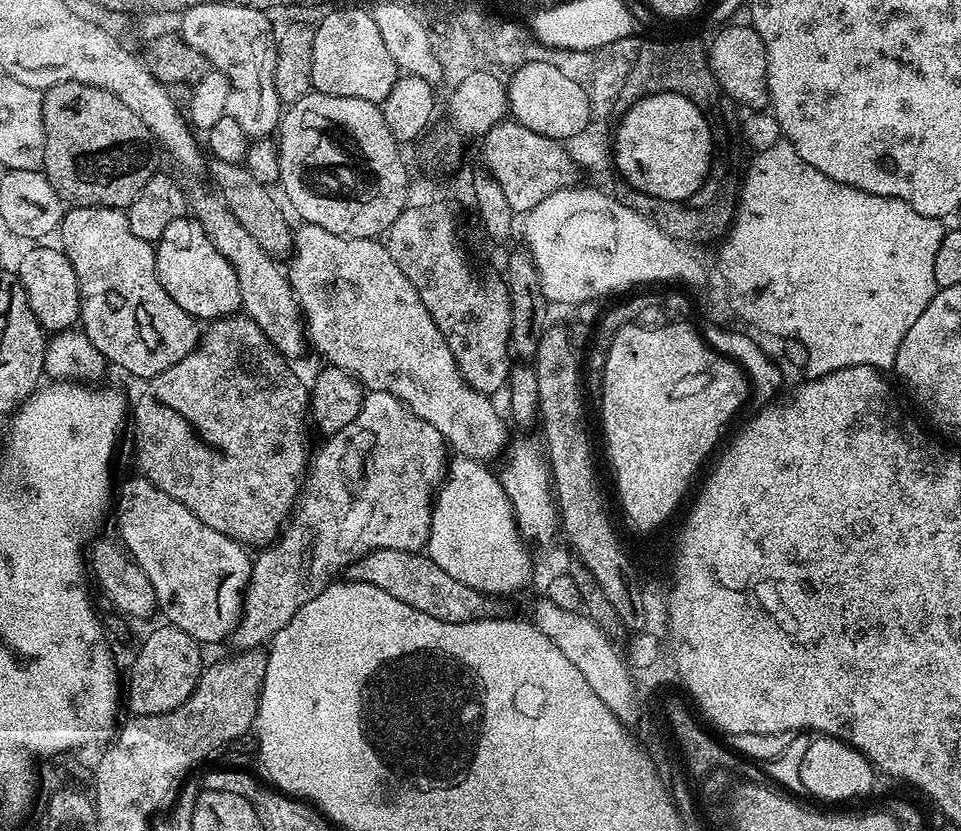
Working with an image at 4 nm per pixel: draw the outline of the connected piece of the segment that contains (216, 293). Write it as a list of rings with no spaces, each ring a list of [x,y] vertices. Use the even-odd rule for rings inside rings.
[[[194,218],[170,222],[155,250],[158,278],[166,294],[170,294],[186,314],[195,316],[200,322],[211,322],[241,311],[238,274],[234,274],[234,266],[218,254],[218,246],[206,238],[206,230],[202,230]]]

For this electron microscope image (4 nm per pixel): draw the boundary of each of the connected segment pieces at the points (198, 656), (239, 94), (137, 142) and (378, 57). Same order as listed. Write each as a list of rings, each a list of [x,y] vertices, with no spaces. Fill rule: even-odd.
[[[167,622],[161,623],[161,628],[156,628],[140,644],[136,652],[136,661],[132,664],[128,676],[126,672],[126,689],[124,696],[126,708],[132,716],[153,716],[154,714],[166,714],[186,698],[198,686],[200,673],[206,667],[206,659],[202,653],[202,645],[186,630],[178,630]]]
[[[203,2],[193,8],[188,8],[179,17],[180,29],[178,35],[185,40],[194,50],[198,50],[209,65],[216,68],[226,78],[230,78],[230,102],[228,103],[228,115],[246,130],[249,138],[268,138],[280,127],[282,105],[278,98],[278,90],[274,90],[274,66],[276,65],[276,42],[277,33],[272,32],[272,24],[267,11],[251,9],[248,6],[232,5],[229,2],[223,4],[209,4]]]
[[[62,82],[44,92],[43,173],[65,205],[127,210],[154,175],[153,138],[142,118],[126,110],[114,94],[82,82]]]
[[[336,8],[321,18],[315,25],[314,58],[310,62],[310,78],[313,89],[322,94],[330,94],[338,98],[362,98],[371,104],[383,105],[386,94],[394,86],[398,69],[394,58],[390,58],[390,50],[382,43],[382,34],[378,34],[378,26],[374,22],[371,11],[365,8]]]

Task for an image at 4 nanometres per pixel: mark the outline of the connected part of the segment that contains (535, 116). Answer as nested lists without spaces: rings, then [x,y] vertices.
[[[534,59],[528,62],[511,73],[506,87],[511,119],[526,126],[526,130],[534,130],[534,134],[567,142],[593,119],[592,100],[586,90],[566,74],[562,74],[559,67],[552,65],[550,61]]]

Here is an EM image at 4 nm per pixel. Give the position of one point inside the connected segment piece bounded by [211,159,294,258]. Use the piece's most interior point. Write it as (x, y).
(250, 201)

